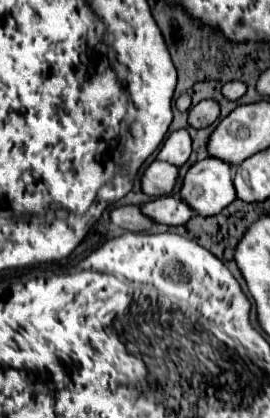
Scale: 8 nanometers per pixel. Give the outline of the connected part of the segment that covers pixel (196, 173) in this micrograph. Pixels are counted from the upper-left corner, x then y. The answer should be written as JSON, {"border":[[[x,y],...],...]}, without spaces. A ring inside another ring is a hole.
{"border":[[[213,158],[195,162],[185,178],[179,198],[201,216],[215,216],[235,200],[233,168]]]}

